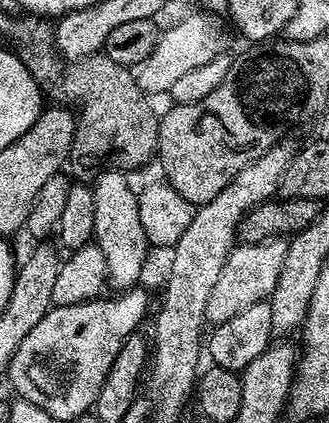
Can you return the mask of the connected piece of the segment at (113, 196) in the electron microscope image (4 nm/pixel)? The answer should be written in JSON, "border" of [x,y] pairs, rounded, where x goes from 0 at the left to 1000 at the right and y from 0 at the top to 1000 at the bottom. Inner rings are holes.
{"border":[[[325,400],[301,407],[280,430],[292,489],[283,567],[328,612],[328,664],[359,688],[404,683],[429,667],[419,662],[432,655],[432,634],[444,626],[444,589],[450,591],[438,527],[426,522],[419,456],[383,418],[392,416],[380,407]]]}

